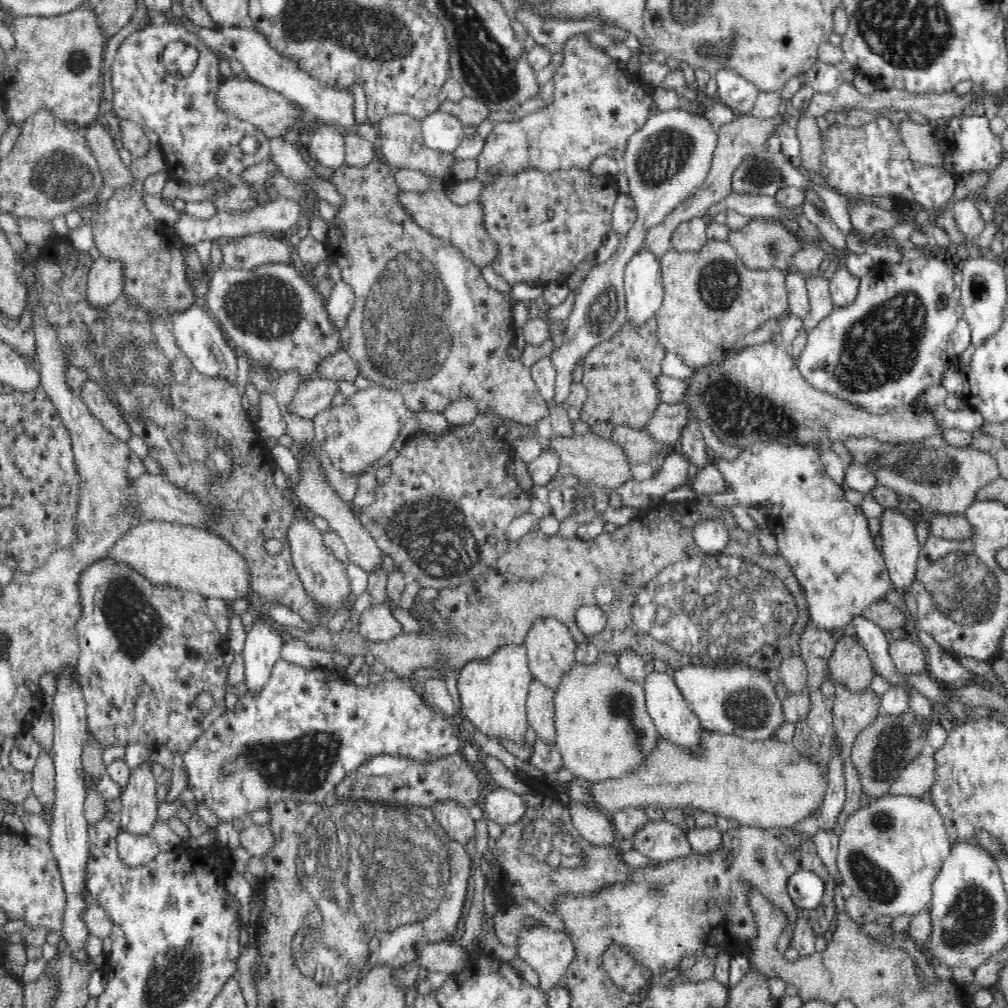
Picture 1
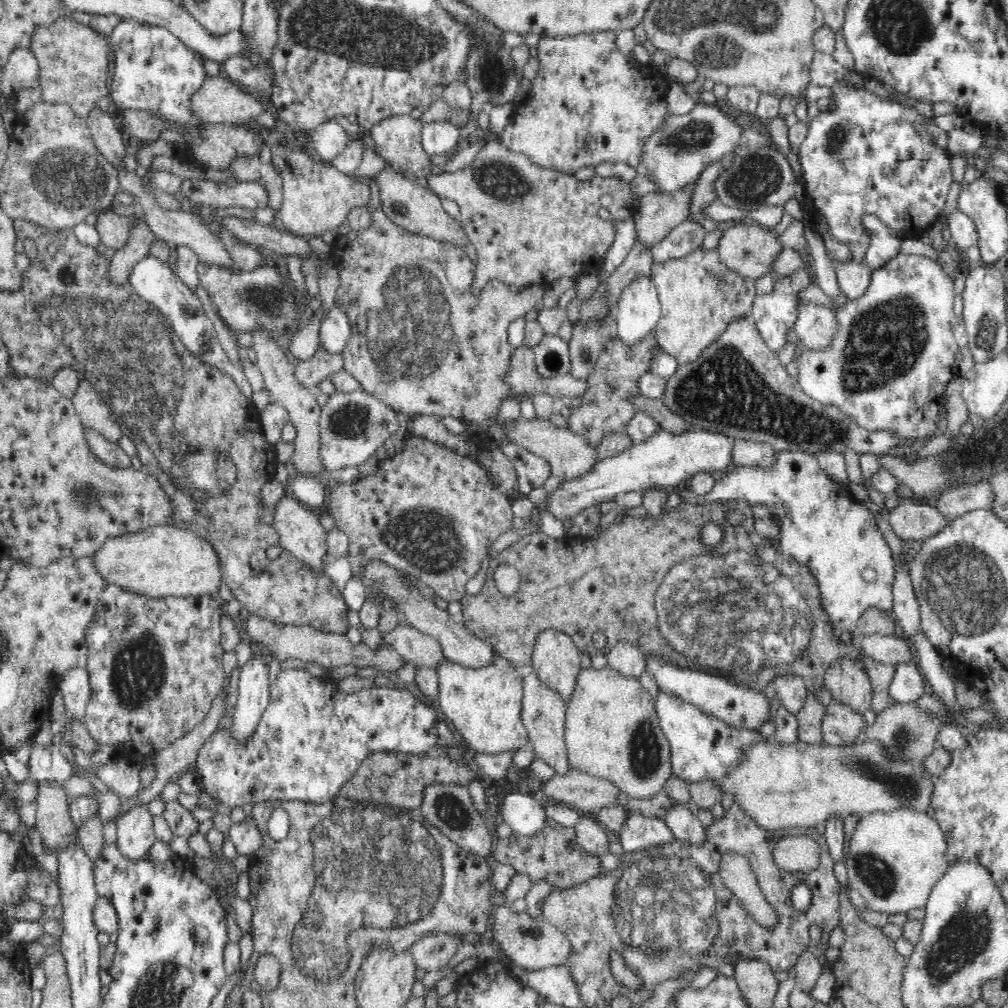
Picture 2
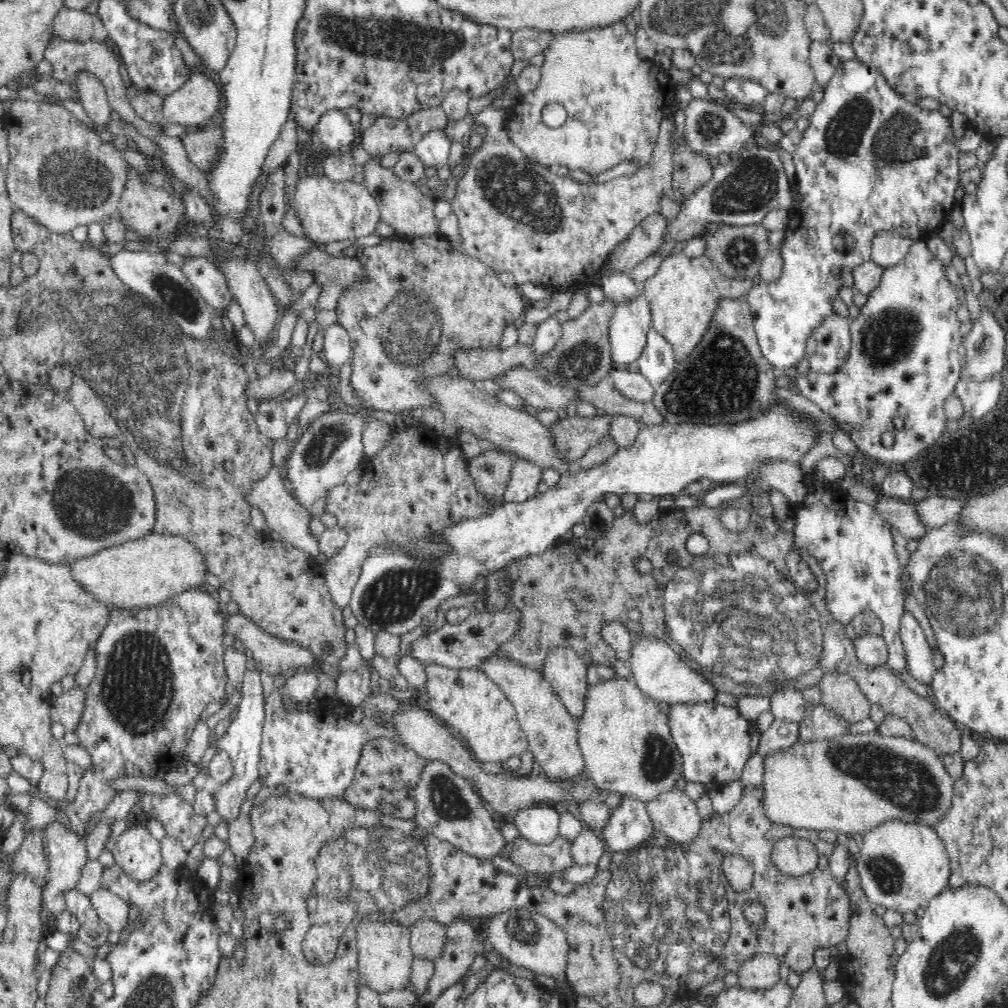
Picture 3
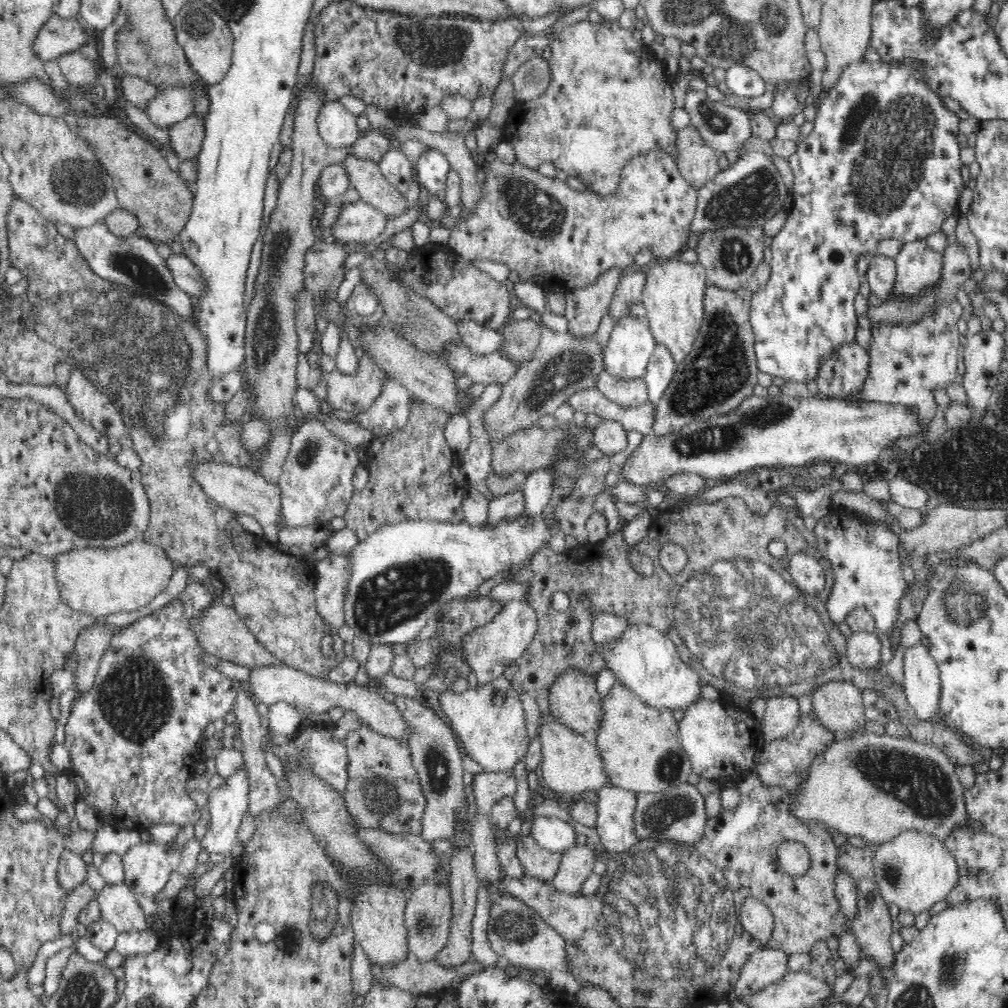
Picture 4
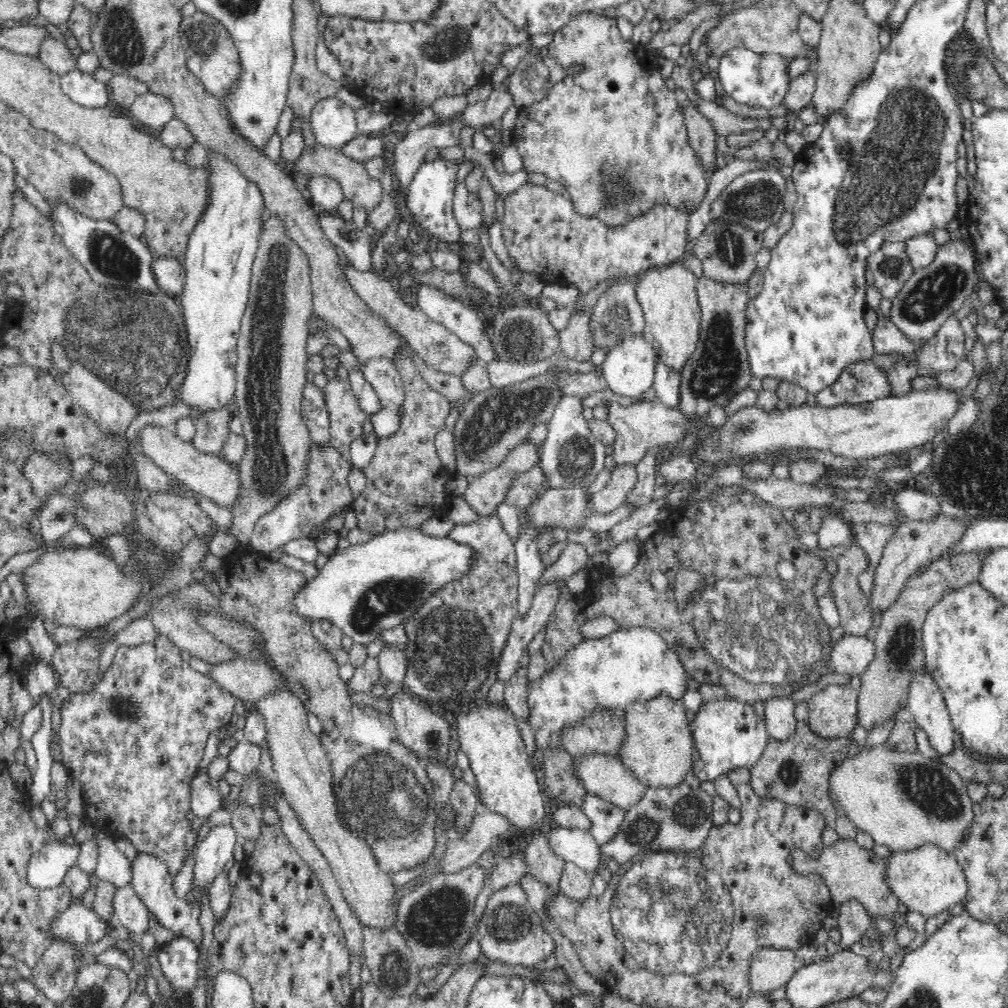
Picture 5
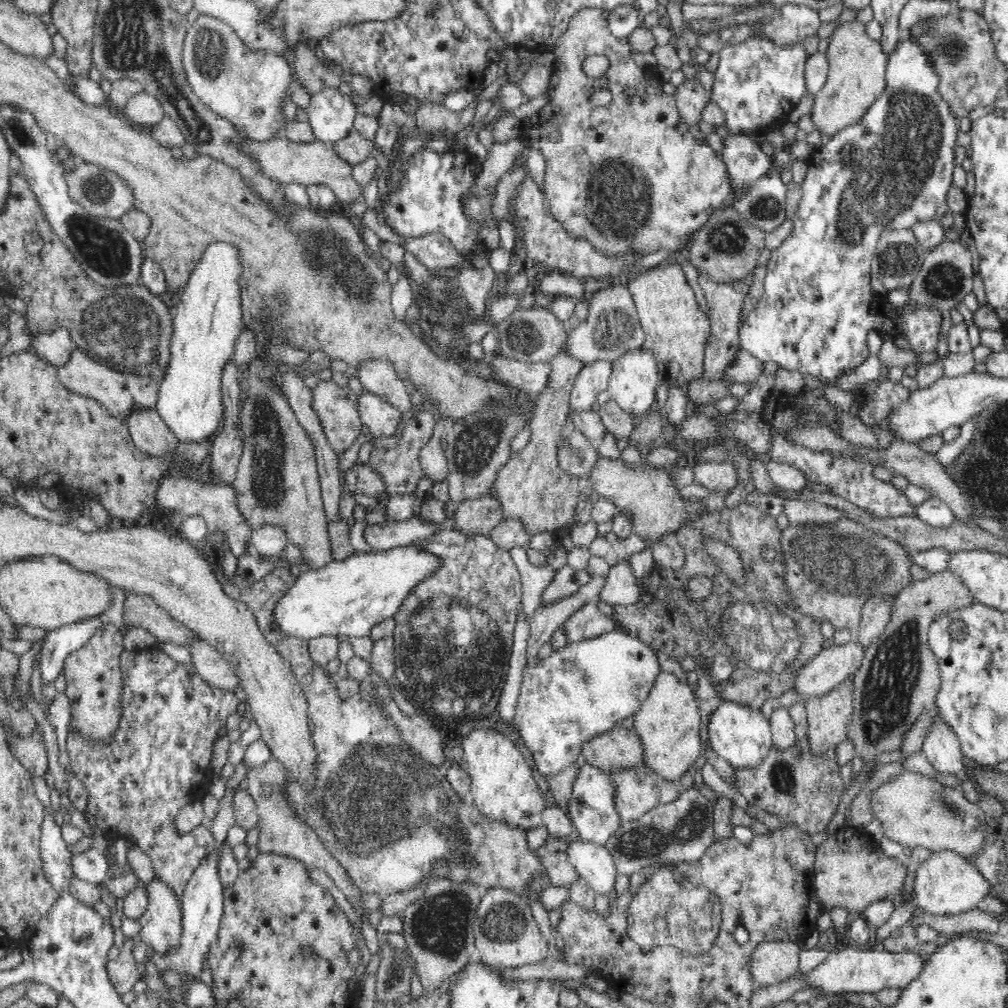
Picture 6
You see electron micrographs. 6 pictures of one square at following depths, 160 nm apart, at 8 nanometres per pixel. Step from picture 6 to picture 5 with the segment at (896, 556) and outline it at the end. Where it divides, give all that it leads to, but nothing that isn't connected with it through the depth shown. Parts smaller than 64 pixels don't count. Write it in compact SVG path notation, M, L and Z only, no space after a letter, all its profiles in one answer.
M850 539L848 544L828 546L828 549L822 548L819 543L815 550L809 549L807 546L803 546L803 548L804 553L820 557L820 561L824 564L827 564L829 560L834 560L836 563L837 570L831 577L828 594L831 595L836 606L844 632L849 635L865 635L868 633L869 629L873 627L873 618L870 616L868 598L864 595L862 587L859 585L860 574L866 572L871 564L870 557L868 557L864 549L854 539Z

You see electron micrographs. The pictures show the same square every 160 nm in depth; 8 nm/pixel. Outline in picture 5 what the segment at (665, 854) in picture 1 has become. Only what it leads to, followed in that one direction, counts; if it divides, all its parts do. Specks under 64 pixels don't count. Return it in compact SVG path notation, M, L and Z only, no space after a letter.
M587 790L580 809L590 820L589 831L600 847L618 832L625 816L622 807L600 798L597 794L587 792Z

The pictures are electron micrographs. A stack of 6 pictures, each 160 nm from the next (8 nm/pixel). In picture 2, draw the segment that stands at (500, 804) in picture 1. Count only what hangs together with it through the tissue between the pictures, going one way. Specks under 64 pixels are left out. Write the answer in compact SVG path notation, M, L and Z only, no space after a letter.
M508 793L501 804L498 822L503 821L514 833L531 837L546 826L549 818L539 797L522 793Z

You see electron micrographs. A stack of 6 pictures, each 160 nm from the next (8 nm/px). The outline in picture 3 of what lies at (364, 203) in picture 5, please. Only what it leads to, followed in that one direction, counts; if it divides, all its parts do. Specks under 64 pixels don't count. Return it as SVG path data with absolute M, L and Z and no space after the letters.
M369 160L362 166L364 168L364 182L369 194L377 200L378 211L381 212L382 222L393 227L398 233L411 234L412 236L439 236L439 223L434 217L434 206L437 199L435 193L427 193L425 188L419 188L417 184L404 182L402 179L397 178L392 169L385 168L378 160Z

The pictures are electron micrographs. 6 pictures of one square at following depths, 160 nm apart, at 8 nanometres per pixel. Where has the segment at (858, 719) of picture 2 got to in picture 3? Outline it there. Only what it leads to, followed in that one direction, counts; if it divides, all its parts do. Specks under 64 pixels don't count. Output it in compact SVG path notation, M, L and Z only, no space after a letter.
M805 703L804 718L798 723L796 742L833 739L845 734L849 725L830 709L822 705L808 708L808 704Z

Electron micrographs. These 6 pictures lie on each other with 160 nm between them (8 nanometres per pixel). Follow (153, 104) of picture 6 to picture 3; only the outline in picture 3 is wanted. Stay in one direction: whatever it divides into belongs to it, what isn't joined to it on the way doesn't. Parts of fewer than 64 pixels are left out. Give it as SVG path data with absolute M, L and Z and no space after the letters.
M195 72L162 102L163 120L185 127L198 125L220 112L220 86Z

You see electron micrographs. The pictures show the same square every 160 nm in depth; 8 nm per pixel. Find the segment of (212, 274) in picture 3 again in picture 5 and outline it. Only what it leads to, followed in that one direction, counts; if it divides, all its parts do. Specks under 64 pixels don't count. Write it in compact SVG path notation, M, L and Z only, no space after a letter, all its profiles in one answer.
M170 257L154 258L150 264L160 293L175 296L185 288L185 270L183 263Z

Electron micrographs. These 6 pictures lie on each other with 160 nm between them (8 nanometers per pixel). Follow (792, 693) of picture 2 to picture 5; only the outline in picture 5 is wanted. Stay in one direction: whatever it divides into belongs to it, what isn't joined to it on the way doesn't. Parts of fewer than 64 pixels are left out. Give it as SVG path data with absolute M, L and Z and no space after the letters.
M775 696L765 701L764 720L770 738L786 741L795 732L797 718L795 705L789 696Z

